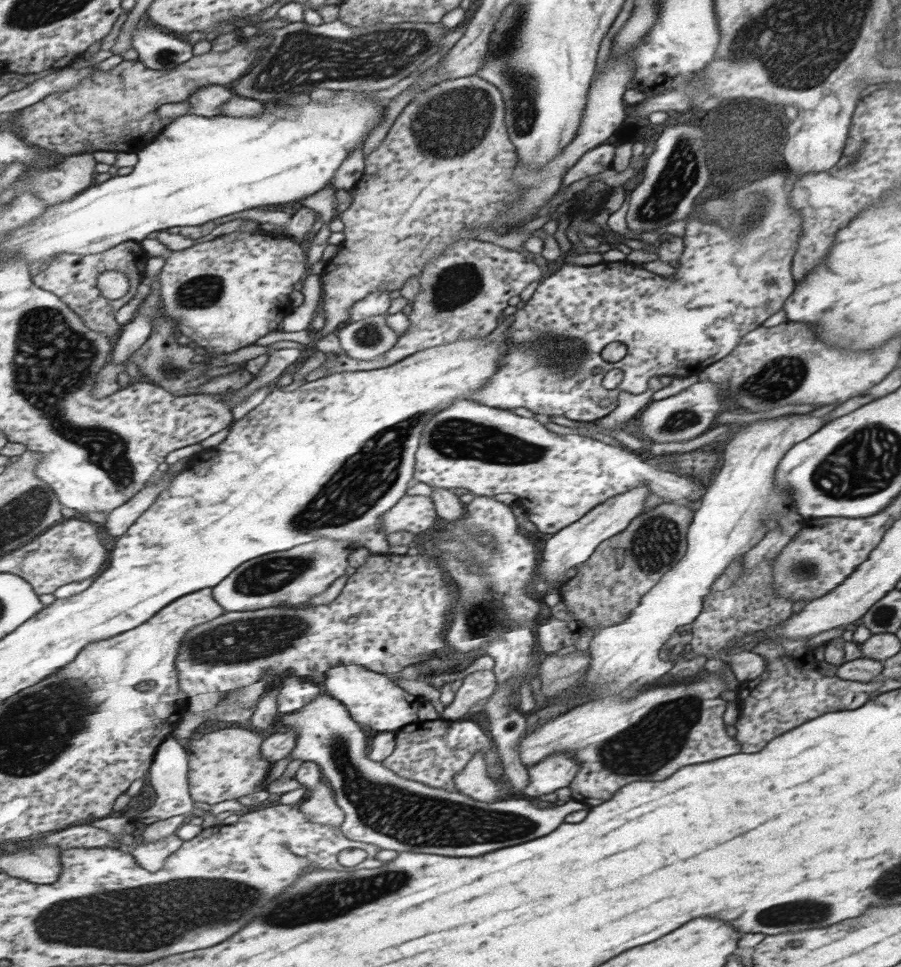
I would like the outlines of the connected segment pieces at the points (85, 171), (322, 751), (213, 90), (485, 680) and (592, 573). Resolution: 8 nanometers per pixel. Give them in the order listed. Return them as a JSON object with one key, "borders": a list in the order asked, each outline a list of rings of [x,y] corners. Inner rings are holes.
{"borders":[[[[90,151],[64,156],[60,160],[59,166],[43,173],[35,173],[35,185],[38,194],[46,198],[45,204],[47,206],[54,206],[59,202],[71,200],[77,194],[81,194],[86,188],[95,184],[97,174],[95,166],[97,166],[97,160]]],[[[324,688],[319,697],[300,711],[279,712],[276,716],[278,721],[287,728],[297,730],[299,740],[289,757],[272,763],[269,776],[265,777],[265,784],[260,790],[267,790],[269,784],[283,776],[293,760],[316,762],[334,790],[337,804],[345,811],[342,830],[349,839],[375,844],[380,850],[441,856],[479,856],[497,848],[529,842],[549,834],[567,814],[588,808],[580,802],[566,802],[563,806],[539,810],[531,806],[530,798],[524,796],[481,802],[463,793],[401,778],[383,763],[367,758],[365,734],[349,716],[345,703]]],[[[213,84],[213,86],[201,88],[189,98],[190,104],[193,104],[191,114],[199,114],[207,118],[221,116],[223,115],[221,106],[225,106],[234,96],[234,91],[225,88],[224,85]]],[[[475,670],[462,680],[461,688],[454,694],[454,700],[448,714],[456,720],[462,720],[467,710],[473,710],[474,702],[489,698],[496,688],[496,676],[490,670]]],[[[665,502],[632,518],[622,533],[599,543],[587,561],[575,566],[577,572],[573,578],[558,587],[560,601],[573,614],[573,622],[585,628],[605,628],[623,622],[640,604],[640,598],[687,552],[686,534],[692,520],[690,509]],[[615,548],[623,550],[619,570],[607,566],[607,558],[611,558]]]]}

